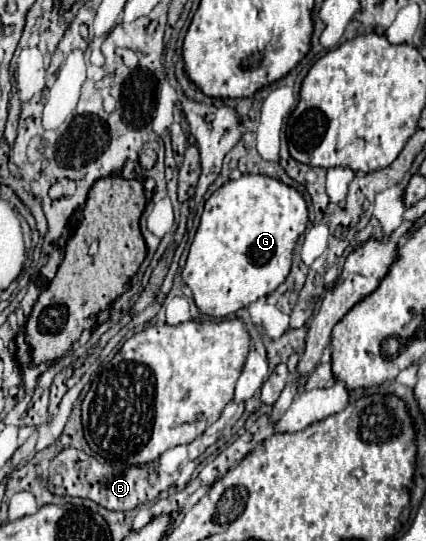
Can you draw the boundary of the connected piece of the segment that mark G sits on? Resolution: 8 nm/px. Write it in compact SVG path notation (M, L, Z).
M242 174L238 180L224 182L204 204L200 226L182 270L182 280L192 290L198 310L214 318L226 318L228 314L272 294L290 272L292 250L296 248L298 236L306 230L306 224L308 208L304 196L278 178L266 174Z

